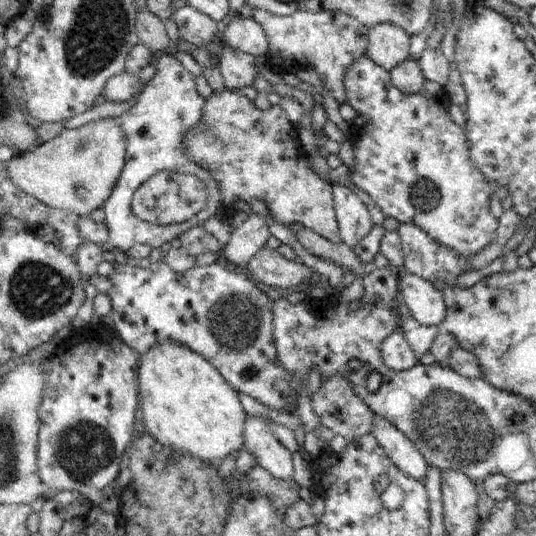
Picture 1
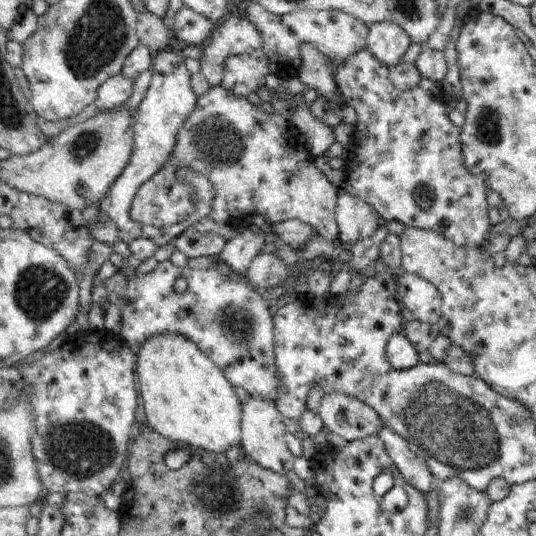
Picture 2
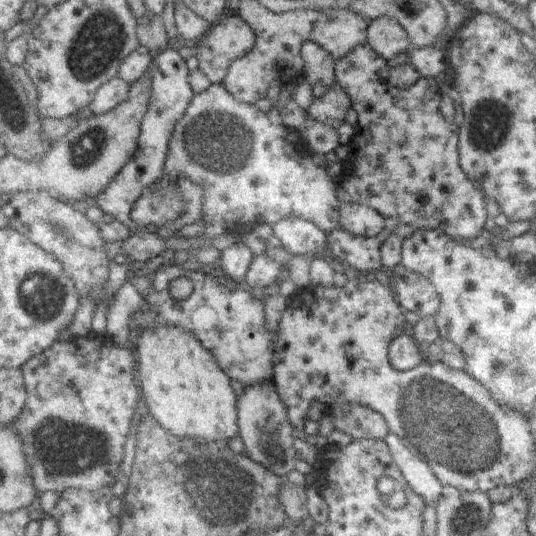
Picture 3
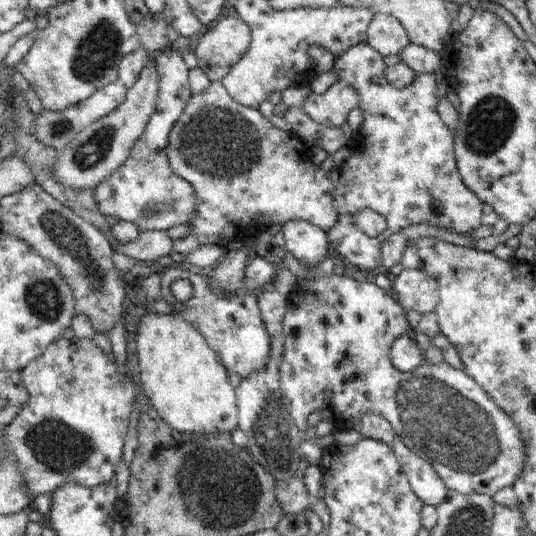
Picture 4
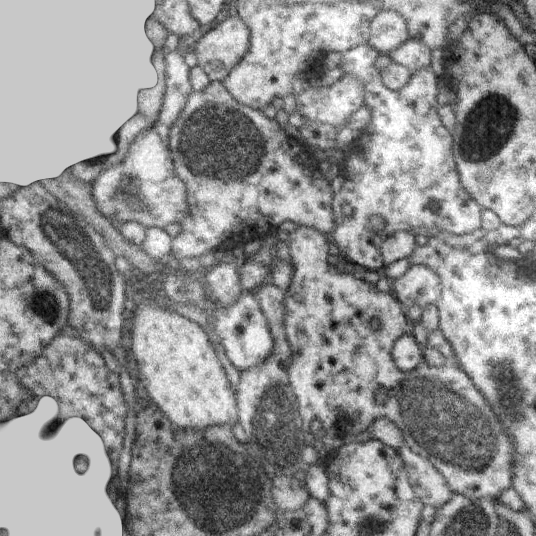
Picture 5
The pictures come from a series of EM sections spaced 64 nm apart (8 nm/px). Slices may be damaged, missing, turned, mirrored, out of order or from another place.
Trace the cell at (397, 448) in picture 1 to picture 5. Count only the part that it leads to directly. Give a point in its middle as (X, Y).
(432, 488)

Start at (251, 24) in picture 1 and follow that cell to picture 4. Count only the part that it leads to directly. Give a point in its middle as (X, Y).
(219, 49)

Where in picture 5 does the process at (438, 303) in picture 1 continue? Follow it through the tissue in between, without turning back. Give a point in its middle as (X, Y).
(421, 287)

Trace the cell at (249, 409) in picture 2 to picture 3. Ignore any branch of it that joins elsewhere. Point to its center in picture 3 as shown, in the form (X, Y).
(268, 436)

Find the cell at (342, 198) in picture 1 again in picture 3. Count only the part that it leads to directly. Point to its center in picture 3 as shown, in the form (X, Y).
(363, 221)

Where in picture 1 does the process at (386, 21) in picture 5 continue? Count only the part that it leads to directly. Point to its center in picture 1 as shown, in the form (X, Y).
(389, 45)

